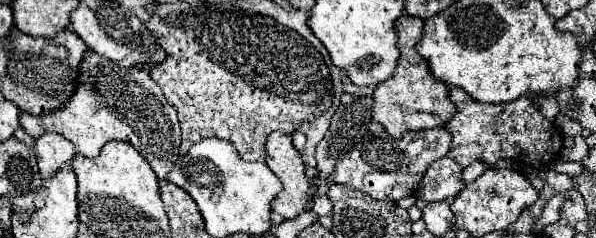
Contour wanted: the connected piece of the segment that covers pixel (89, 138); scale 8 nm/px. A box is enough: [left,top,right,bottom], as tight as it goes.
[21,51,181,179]

